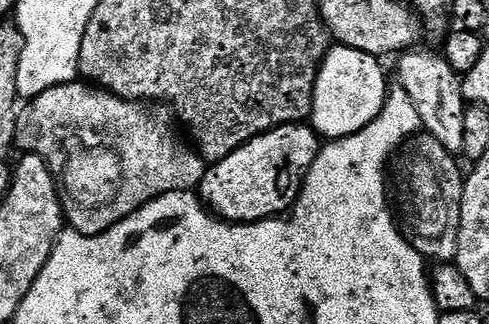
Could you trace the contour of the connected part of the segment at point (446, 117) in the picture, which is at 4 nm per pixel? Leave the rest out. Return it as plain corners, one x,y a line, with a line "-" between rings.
406,51
398,59
402,60
397,64
396,83
411,94
411,102
415,102
415,110
419,110
422,129
434,136
448,152
462,153
463,118
467,102
461,93
461,76
451,68
444,55
417,51

